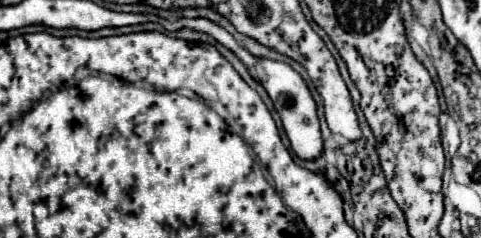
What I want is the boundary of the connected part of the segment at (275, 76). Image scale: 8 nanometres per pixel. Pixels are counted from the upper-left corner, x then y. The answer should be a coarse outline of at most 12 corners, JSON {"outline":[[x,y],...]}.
{"outline":[[204,18],[158,20],[166,30],[198,30],[232,50],[272,98],[292,150],[324,152],[316,102],[284,62],[252,56]]}

